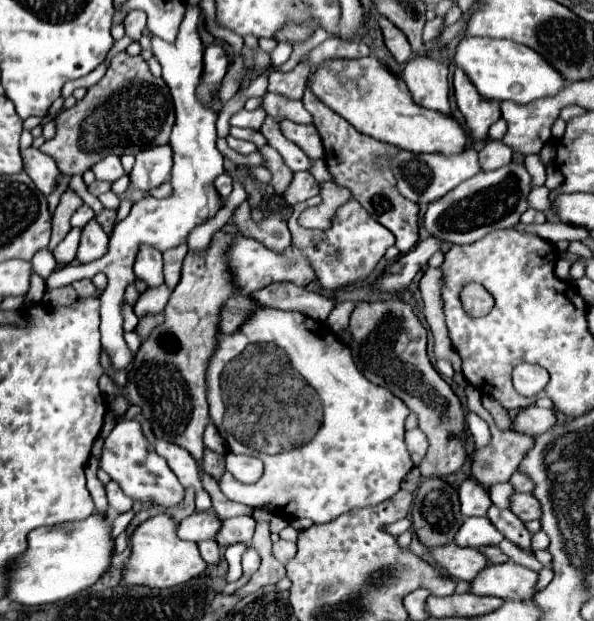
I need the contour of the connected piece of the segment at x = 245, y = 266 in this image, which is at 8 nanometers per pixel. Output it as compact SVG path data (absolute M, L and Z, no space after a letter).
M238 234L232 242L232 248L228 250L228 256L230 256L232 274L236 276L236 284L242 288L244 296L250 296L254 290L260 290L272 282L294 282L298 286L306 286L314 280L314 270L310 270L306 256L292 248L288 248L284 254L276 254L258 240Z

